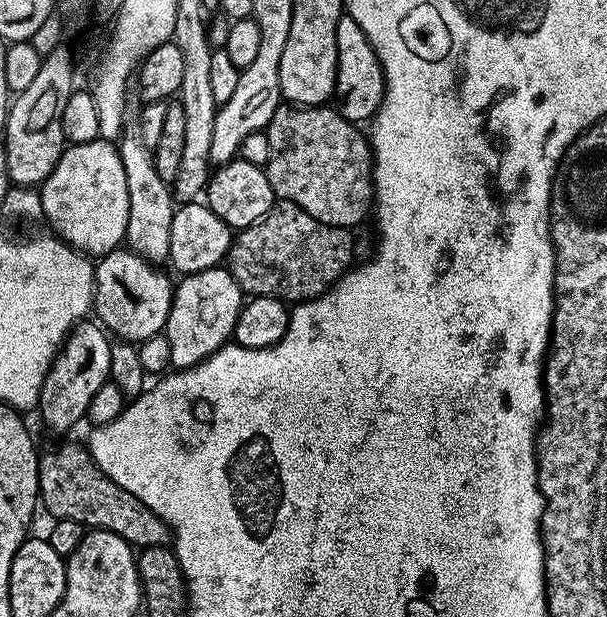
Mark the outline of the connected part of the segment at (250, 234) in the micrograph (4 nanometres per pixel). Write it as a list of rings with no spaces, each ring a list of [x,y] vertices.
[[[279,199],[272,203],[265,217],[261,217],[253,225],[242,228],[232,238],[225,263],[235,263],[235,259],[239,259],[239,251],[247,251],[247,284],[243,286],[243,290],[248,296],[264,295],[290,301],[292,304],[302,303],[305,299],[315,299],[325,294],[352,266],[355,239],[351,235],[354,234],[348,228],[325,225],[309,217],[305,209]]]

